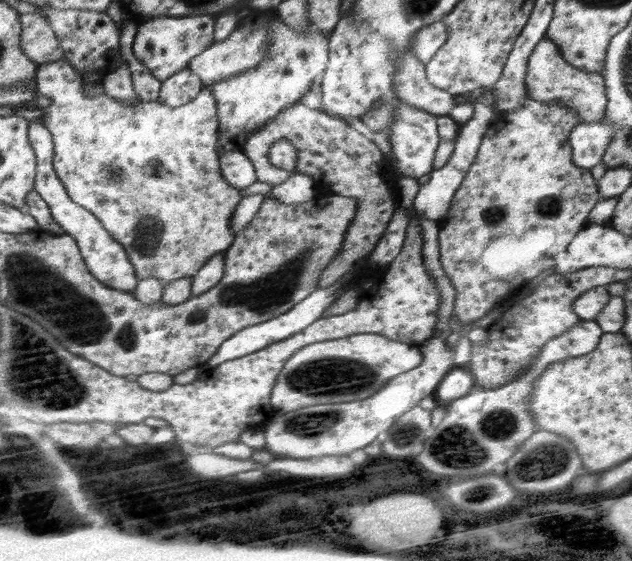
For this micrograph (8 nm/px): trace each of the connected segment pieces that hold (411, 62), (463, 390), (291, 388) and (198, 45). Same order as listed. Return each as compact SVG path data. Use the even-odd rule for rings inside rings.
M410 51L401 52L397 58L393 87L397 98L404 103L432 113L436 117L448 115L456 105L452 104L444 90L429 83L425 74L425 64Z
M464 366L455 367L440 381L433 395L438 404L449 404L472 391L474 387L472 373Z
M361 334L307 344L290 357L276 377L270 404L286 414L317 404L364 400L395 376L416 368L423 359L420 348L377 334Z
M212 15L172 17L163 16L133 25L137 29L132 43L133 55L160 81L190 66L191 60L214 44L215 19Z

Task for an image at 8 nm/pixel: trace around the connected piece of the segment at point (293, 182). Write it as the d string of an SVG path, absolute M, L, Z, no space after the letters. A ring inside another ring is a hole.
M295 172L288 180L266 193L265 198L273 196L282 204L302 204L315 196L316 186L314 179L309 174Z

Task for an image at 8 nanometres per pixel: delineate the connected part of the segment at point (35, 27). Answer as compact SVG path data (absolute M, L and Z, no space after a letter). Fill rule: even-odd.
M39 14L19 15L22 50L37 66L63 58L58 37L46 16Z

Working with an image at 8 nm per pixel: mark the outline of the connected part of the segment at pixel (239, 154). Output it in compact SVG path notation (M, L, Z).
M231 150L219 156L220 172L228 184L236 188L247 188L256 182L252 161L240 150Z

